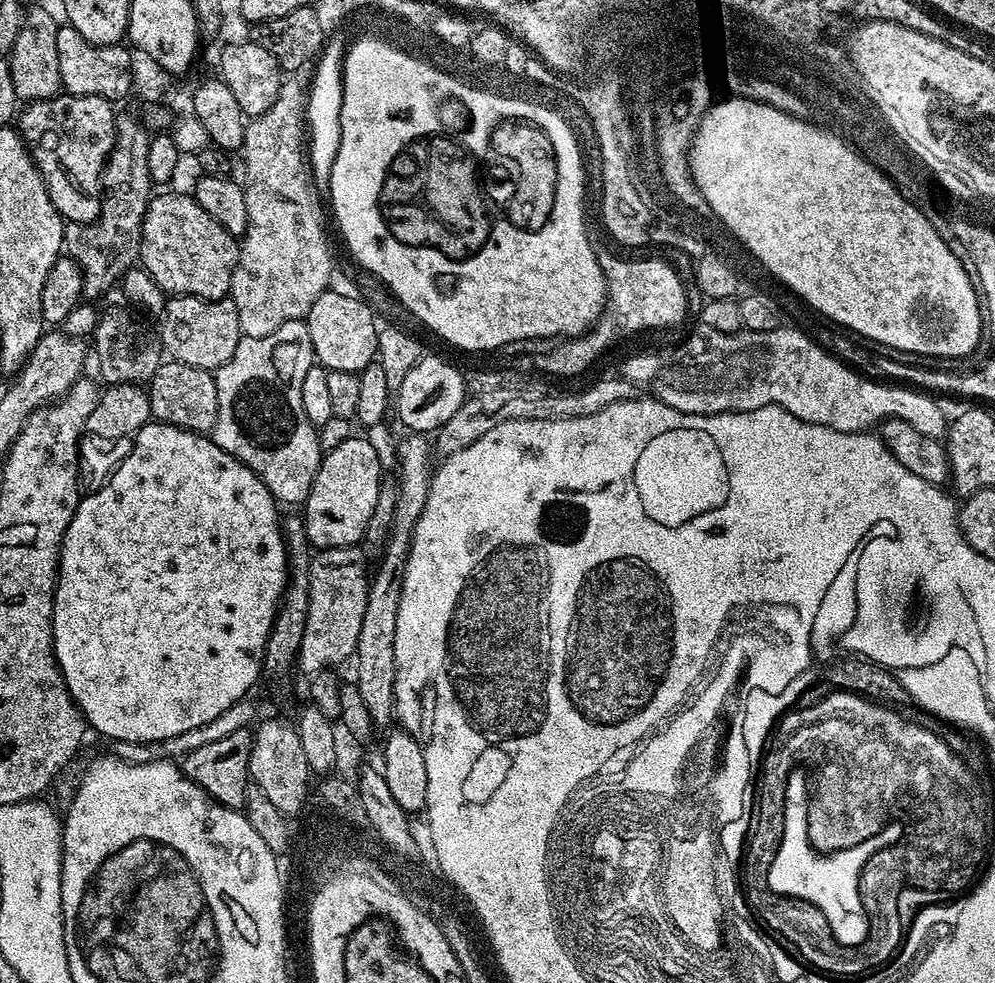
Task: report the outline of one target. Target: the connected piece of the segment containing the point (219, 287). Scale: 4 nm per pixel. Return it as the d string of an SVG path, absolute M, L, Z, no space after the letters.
M164 190L161 194L153 195L152 201L148 204L146 210L146 218L142 222L142 230L140 231L140 258L139 263L142 265L144 271L152 275L152 281L163 290L165 294L172 296L197 296L203 300L222 300L231 293L232 290L232 275L234 274L234 266L236 260L240 257L240 246L237 237L231 236L228 231L222 226L218 226L218 222L214 222L214 218L210 218L210 214L206 214L206 210L202 210L202 206L198 203L195 195L188 194L183 196L180 192L168 192L172 190Z

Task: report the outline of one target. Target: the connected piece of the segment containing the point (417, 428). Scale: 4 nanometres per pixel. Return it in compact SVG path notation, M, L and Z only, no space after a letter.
M421 355L420 361L402 378L402 386L394 392L394 416L408 427L412 434L435 433L458 411L466 399L464 373L440 356Z

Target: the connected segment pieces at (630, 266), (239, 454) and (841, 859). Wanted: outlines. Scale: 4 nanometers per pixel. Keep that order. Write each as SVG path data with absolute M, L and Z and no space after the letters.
M600 248L597 262L604 271L608 294L600 317L583 336L561 339L530 357L537 370L548 376L580 376L619 340L636 336L639 332L652 332L655 328L672 328L689 315L686 294L682 294L682 282L678 282L678 274L666 261L659 258L623 260L612 248L606 252L604 249Z
M291 320L262 337L241 335L230 362L214 372L218 386L218 418L210 439L226 450L226 454L238 458L254 470L257 478L281 505L303 505L322 459L318 429L312 425L310 418L306 418L306 410L302 410L302 382L312 363L314 357L308 325L304 320Z
M794 806L788 810L790 810L790 816L786 816L786 838L788 840L782 842L779 856L774 858L774 868L770 866L770 884L776 890L810 898L820 908L824 908L828 918L830 918L829 922L832 922L830 927L836 930L838 940L860 940L862 933L864 933L864 918L861 915L860 904L857 903L856 877L861 865L864 865L864 860L868 860L868 856L872 857L872 848L876 848L876 836L856 838L856 840L860 840L860 844L852 844L852 848L856 848L856 852L844 852L844 848L826 848L826 846L818 846L817 848L810 834L802 834L802 828L810 828L808 816L792 814L792 810L800 812L800 808L794 808Z

